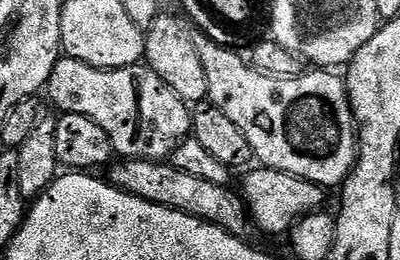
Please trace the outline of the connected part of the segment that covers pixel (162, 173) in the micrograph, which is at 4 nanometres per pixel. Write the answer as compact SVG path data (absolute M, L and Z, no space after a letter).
M143 158L118 160L109 167L108 173L110 173L108 175L109 181L113 185L132 196L210 222L234 238L245 239L247 237L248 211L246 204L235 191L234 194L230 191L229 185L221 186L220 184L212 184L208 180L200 180L188 172L180 172L180 168L171 166L166 160L161 162L153 162Z

